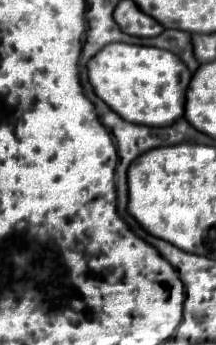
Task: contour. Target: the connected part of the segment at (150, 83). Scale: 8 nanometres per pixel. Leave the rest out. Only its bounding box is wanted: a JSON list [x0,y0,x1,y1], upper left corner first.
[87,44,191,126]

